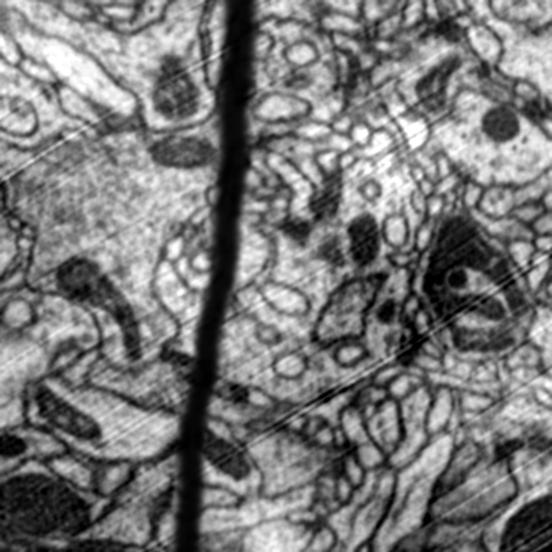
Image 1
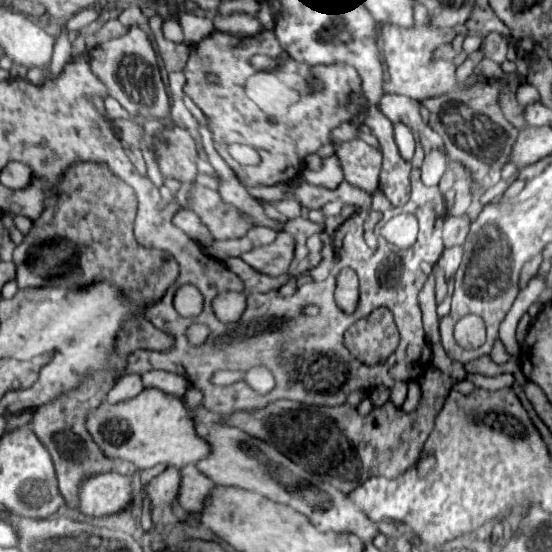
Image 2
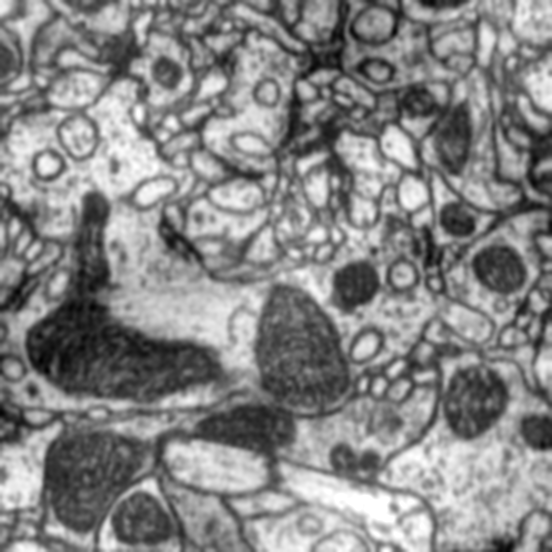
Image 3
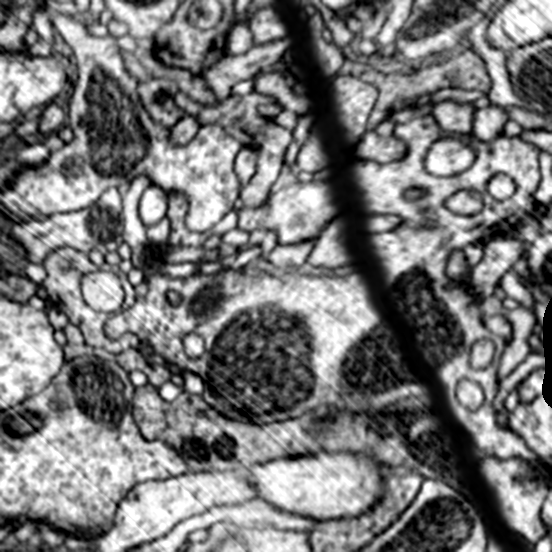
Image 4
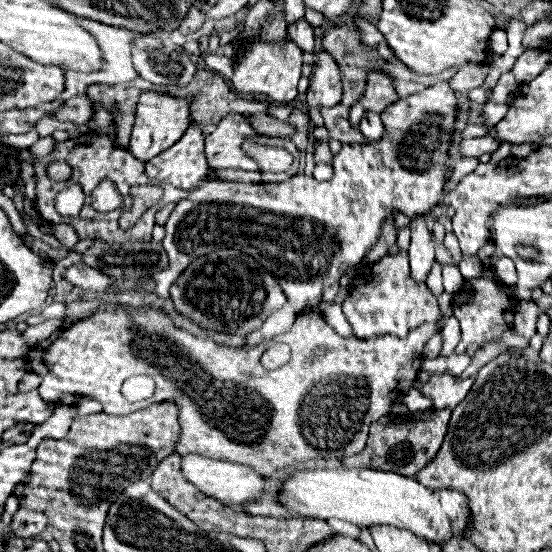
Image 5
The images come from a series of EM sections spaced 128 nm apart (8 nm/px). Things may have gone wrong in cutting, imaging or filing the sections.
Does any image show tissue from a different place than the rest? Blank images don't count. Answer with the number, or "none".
none

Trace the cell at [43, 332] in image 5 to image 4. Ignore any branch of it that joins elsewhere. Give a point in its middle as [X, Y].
[498, 325]

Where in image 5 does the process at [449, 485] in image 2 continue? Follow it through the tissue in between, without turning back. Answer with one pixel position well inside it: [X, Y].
[511, 442]

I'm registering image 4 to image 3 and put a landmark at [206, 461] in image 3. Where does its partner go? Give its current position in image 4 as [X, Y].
[371, 473]

